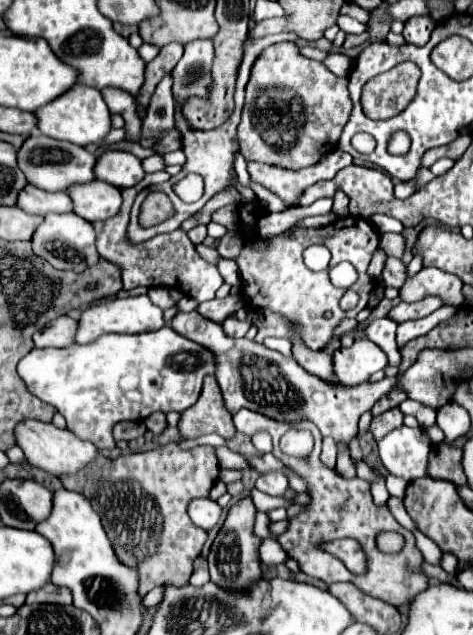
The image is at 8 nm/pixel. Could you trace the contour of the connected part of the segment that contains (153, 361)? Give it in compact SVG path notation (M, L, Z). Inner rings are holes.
M169 325L159 331L139 335L105 335L89 345L69 345L61 349L31 349L17 365L17 373L25 381L29 393L39 397L43 403L55 405L57 411L67 419L69 431L77 437L91 441L95 447L113 449L113 427L121 421L143 421L155 411L185 411L199 395L203 377L215 373L213 353L195 345L193 341L175 333Z

